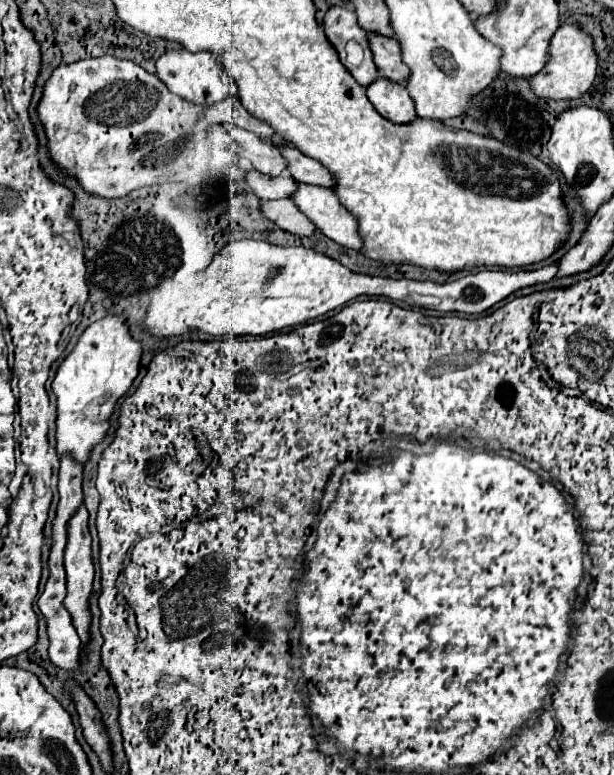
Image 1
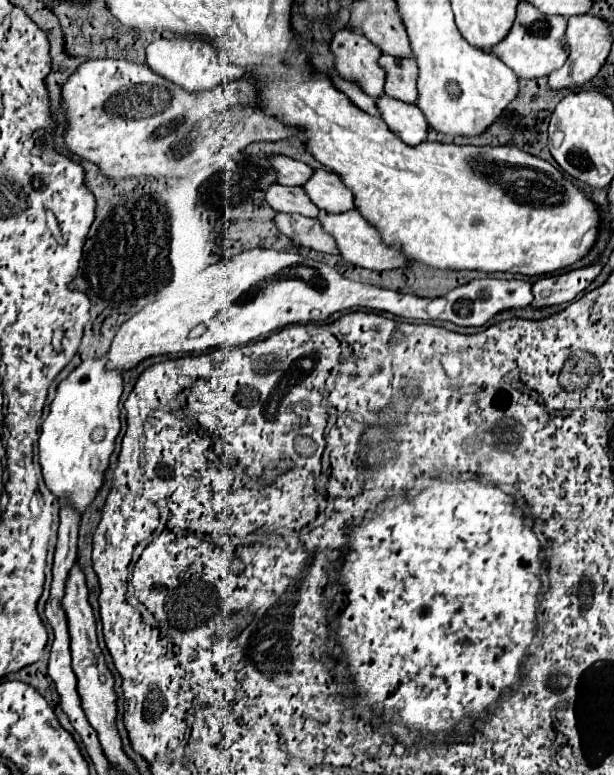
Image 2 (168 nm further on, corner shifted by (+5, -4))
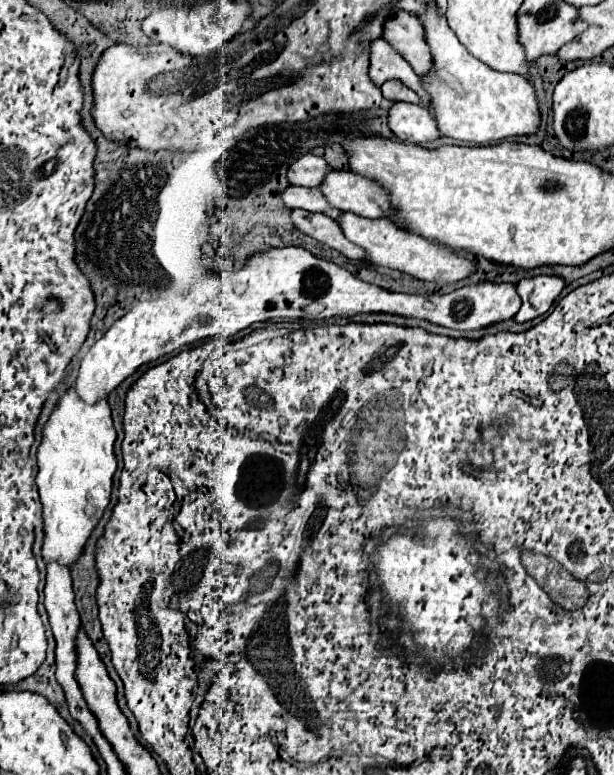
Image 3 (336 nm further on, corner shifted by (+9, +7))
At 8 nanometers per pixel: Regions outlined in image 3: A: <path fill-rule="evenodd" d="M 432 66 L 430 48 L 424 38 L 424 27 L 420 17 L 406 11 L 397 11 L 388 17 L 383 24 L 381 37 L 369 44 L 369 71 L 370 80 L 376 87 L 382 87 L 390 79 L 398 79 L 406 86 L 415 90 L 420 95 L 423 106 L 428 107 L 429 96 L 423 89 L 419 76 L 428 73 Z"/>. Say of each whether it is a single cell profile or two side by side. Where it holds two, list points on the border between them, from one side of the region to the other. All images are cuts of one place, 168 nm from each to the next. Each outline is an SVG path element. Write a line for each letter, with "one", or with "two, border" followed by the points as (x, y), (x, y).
A: two, border (380, 37), (385, 39), (419, 75)

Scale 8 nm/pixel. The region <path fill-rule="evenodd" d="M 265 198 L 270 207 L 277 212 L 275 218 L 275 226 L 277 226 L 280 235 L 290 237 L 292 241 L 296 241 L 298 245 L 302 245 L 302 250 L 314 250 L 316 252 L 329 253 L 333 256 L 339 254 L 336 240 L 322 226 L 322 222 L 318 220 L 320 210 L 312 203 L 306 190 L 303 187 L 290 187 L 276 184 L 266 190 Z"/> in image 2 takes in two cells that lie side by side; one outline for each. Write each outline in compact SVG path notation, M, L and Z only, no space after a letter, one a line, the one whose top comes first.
M276 184L266 190L265 198L277 213L298 214L318 218L320 210L312 203L303 187L290 187Z
M277 213L275 218L275 226L277 226L280 235L290 237L292 241L296 241L298 245L302 245L302 250L314 250L316 252L329 253L333 256L339 254L336 240L322 226L322 222L317 218L310 218L298 214Z

